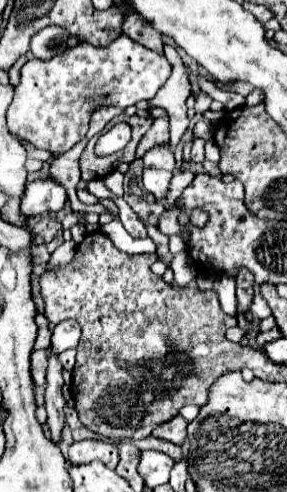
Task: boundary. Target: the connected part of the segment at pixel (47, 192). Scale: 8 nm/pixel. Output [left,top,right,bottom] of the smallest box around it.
[22,179,68,217]

